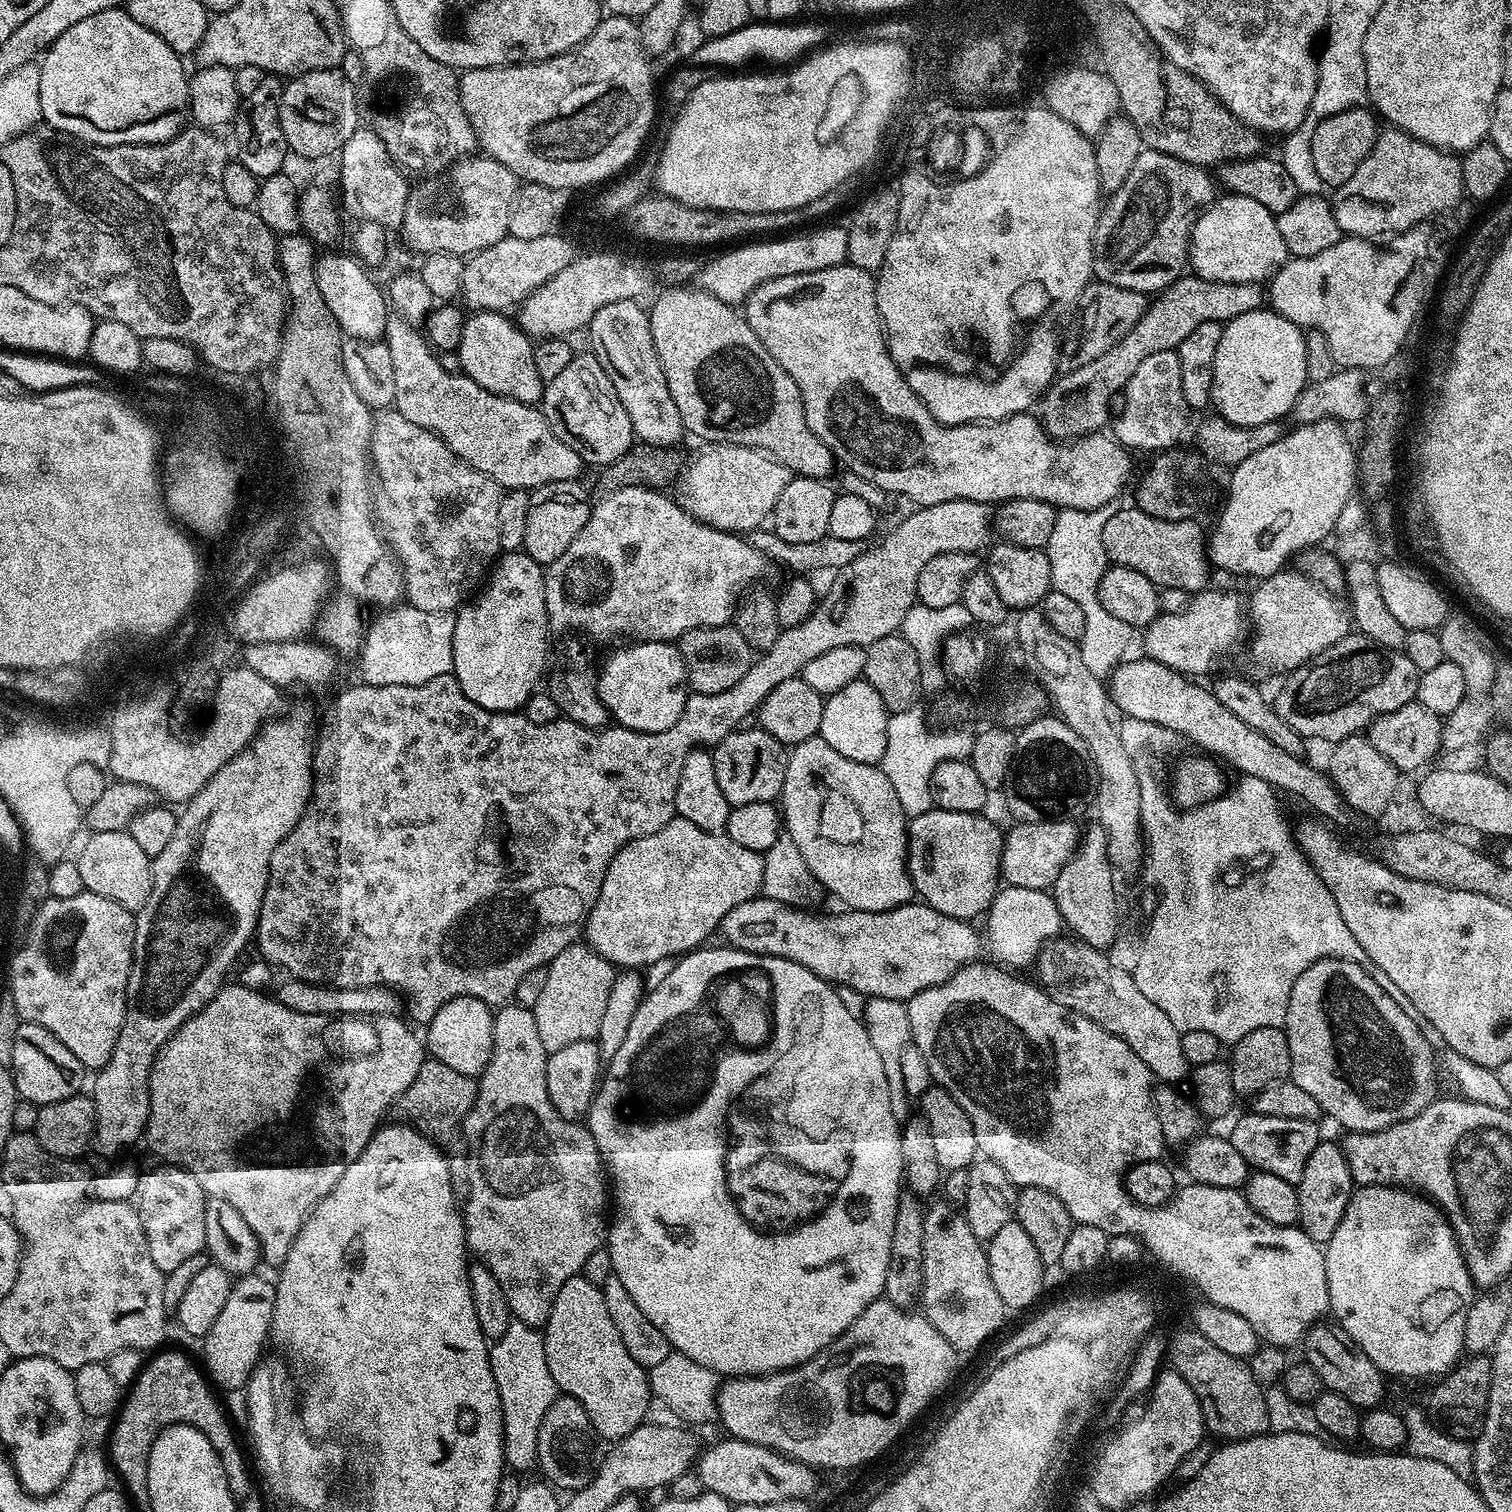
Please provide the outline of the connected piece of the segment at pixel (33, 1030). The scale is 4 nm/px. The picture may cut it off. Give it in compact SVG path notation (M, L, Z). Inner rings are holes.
M21 1023L14 1038L14 1058L12 1059L12 1077L16 1083L16 1095L19 1099L29 1100L31 1104L43 1106L62 1102L81 1091L80 1083L84 1080L84 1065L46 1030L37 1024Z

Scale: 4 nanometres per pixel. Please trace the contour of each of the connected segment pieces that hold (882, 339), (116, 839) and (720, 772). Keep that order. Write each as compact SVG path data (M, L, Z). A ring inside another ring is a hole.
M845 262L833 268L818 270L814 283L821 284L815 297L778 302L770 308L768 316L764 316L766 294L755 290L744 301L742 315L748 324L768 324L768 320L776 324L774 320L778 320L778 314L794 314L794 330L820 330L820 326L808 326L810 322L800 320L796 314L816 314L818 320L822 318L824 322L828 318L828 334L834 338L832 360L840 378L800 378L797 382L805 408L806 426L826 447L836 444L836 440L828 436L828 424L824 424L828 396L832 396L840 384L848 384L848 380L852 380L852 384L860 384L860 388L868 388L868 392L880 400L880 408L884 408L884 412L892 412L892 416L904 416L904 420L912 420L912 424L920 428L920 436L924 436L924 444L928 444L928 464L924 464L924 468L916 468L916 472L896 472L896 476L892 476L892 472L888 472L888 476L884 476L884 472L876 476L876 472L868 472L868 468L864 468L860 476L866 482L885 494L897 492L913 500L916 506L947 500L973 500L980 505L1032 500L1046 502L1057 509L1089 512L1111 505L1110 502L1121 494L1132 474L1131 453L1111 435L1104 436L1105 433L1099 432L1071 442L1055 442L1043 428L1043 423L1028 412L1008 416L1005 420L975 424L937 422L918 394L910 390L904 373L888 353L886 329L880 323L880 311L876 305L876 276L871 271ZM842 332L850 332L846 338L848 358L844 360ZM882 364L888 364L888 372L874 370L874 366ZM862 366L872 366L872 372L862 372Z
M128 831L93 832L89 840L80 848L80 856L75 857L78 871L82 874L82 882L87 891L102 894L102 898L110 898L123 908L138 910L150 898L152 889L152 860L134 842Z
M744 726L735 732L731 732L723 742L711 749L714 775L718 777L718 787L722 789L722 794L729 806L746 806L746 802L766 802L770 804L784 791L784 779L788 765L788 752L785 745L759 726L748 727Z

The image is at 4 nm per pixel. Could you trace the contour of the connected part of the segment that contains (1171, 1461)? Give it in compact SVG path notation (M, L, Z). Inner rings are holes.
M1174 1370L1161 1371L1147 1397L1148 1409L1140 1420L1124 1428L1104 1448L1090 1483L1095 1497L1105 1510L1124 1508L1143 1501L1151 1492L1156 1492L1164 1483L1171 1481L1175 1468L1201 1441L1206 1429L1198 1398L1182 1374Z

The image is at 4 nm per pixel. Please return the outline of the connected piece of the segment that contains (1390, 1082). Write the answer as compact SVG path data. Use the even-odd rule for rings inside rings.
M1326 958L1314 962L1294 982L1294 990L1290 990L1290 1002L1282 1025L1290 1046L1290 1062L1292 1063L1290 1078L1295 1084L1302 1086L1302 1090L1306 1090L1306 1094L1310 1094L1310 1098L1314 1098L1314 1102L1318 1102L1321 1113L1325 1117L1329 1116L1330 1119L1337 1120L1348 1132L1380 1132L1383 1128L1389 1128L1403 1120L1420 1116L1422 1110L1429 1108L1438 1096L1438 1092L1436 1092L1437 1053L1421 1034L1419 1023L1394 1003L1394 998L1390 998L1390 994L1386 994L1386 990L1382 990L1382 986L1378 986L1375 975L1371 971L1367 972L1368 970L1365 965L1355 964L1342 958Z

